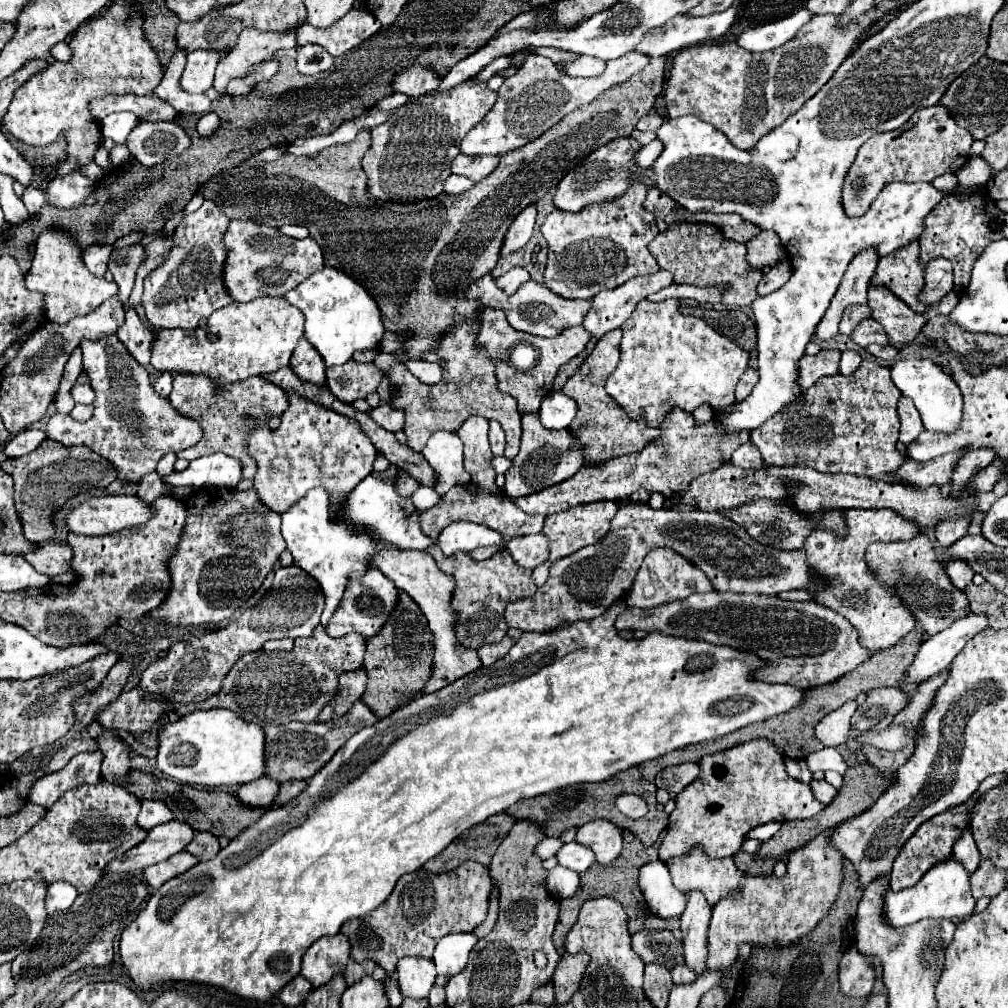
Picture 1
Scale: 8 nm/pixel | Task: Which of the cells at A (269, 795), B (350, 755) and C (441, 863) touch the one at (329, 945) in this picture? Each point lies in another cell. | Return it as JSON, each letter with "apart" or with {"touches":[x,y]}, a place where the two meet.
{"A":"apart","B":{"touches":[310,946]},"C":"apart"}

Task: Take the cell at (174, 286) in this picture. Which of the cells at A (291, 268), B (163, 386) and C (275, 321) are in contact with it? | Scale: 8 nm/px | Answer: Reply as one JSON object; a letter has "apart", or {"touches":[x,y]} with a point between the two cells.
{"A":{"touches":[224,264]},"B":"apart","C":{"touches":[180,328]}}

